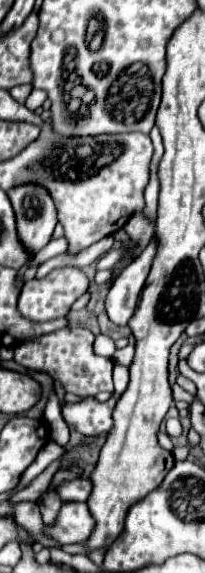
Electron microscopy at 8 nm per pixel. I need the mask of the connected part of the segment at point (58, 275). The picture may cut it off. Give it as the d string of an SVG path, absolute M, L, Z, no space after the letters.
M60 267L54 269L52 273L48 273L44 279L32 279L26 281L20 295L18 295L18 311L22 313L22 317L34 321L34 323L44 323L44 321L52 321L60 317L60 311L68 311L70 305L82 297L88 289L88 279L84 275L82 269L78 267Z

